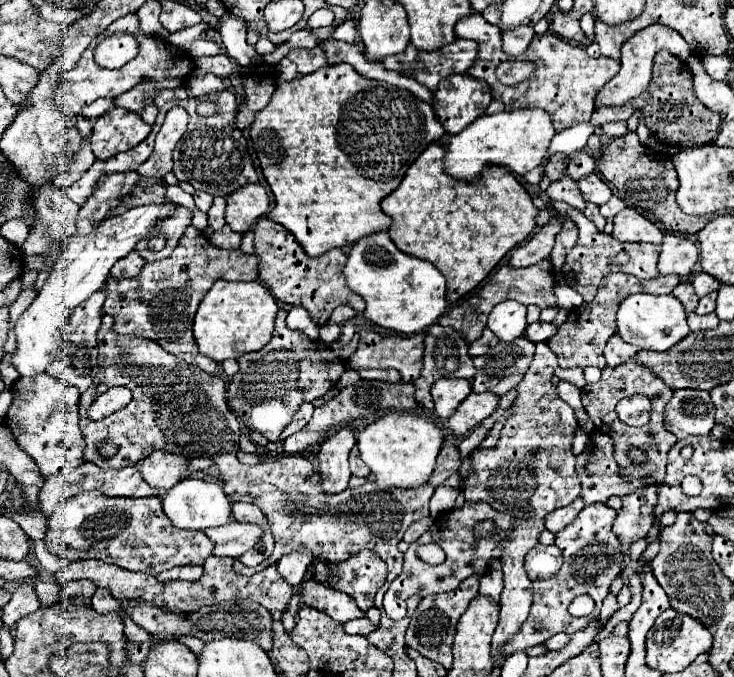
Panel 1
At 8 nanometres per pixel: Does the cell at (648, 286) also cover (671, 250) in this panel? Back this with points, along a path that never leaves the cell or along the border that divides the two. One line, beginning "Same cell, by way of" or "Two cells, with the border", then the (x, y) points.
Two cells, with the border (659, 275), (667, 276), (670, 274), (677, 274), (678, 276), (681, 276), (685, 279)

